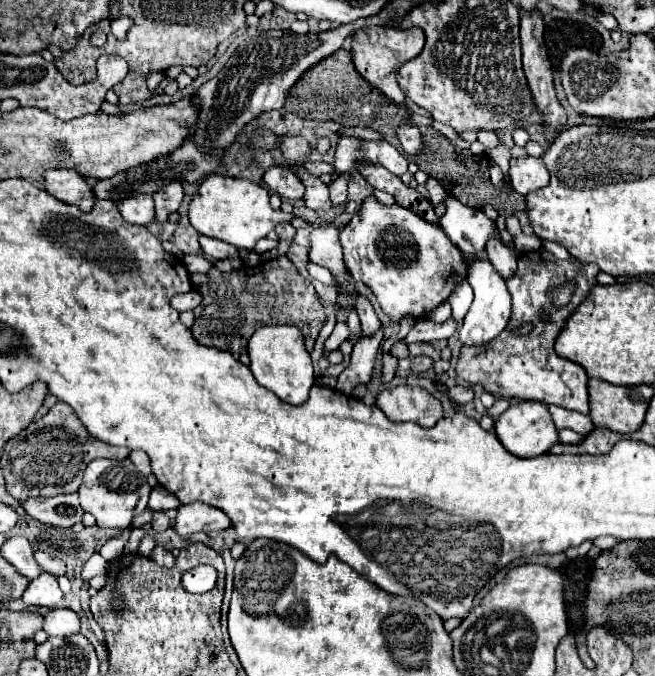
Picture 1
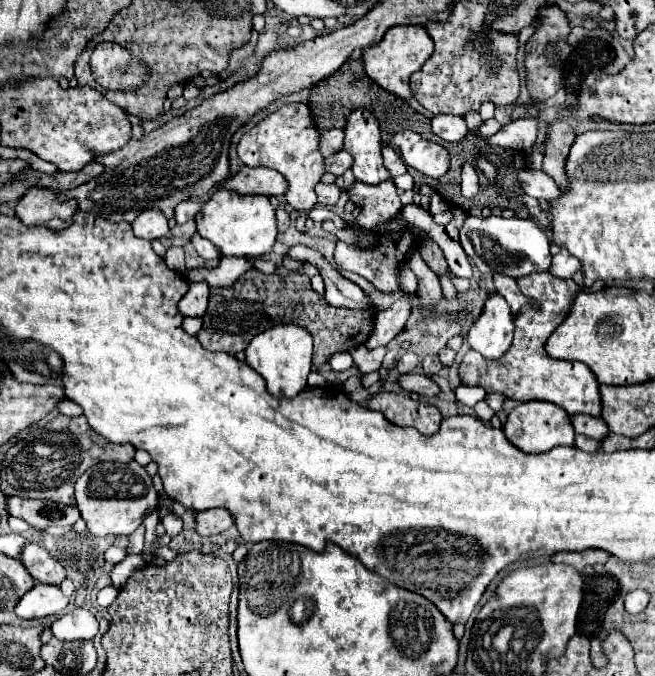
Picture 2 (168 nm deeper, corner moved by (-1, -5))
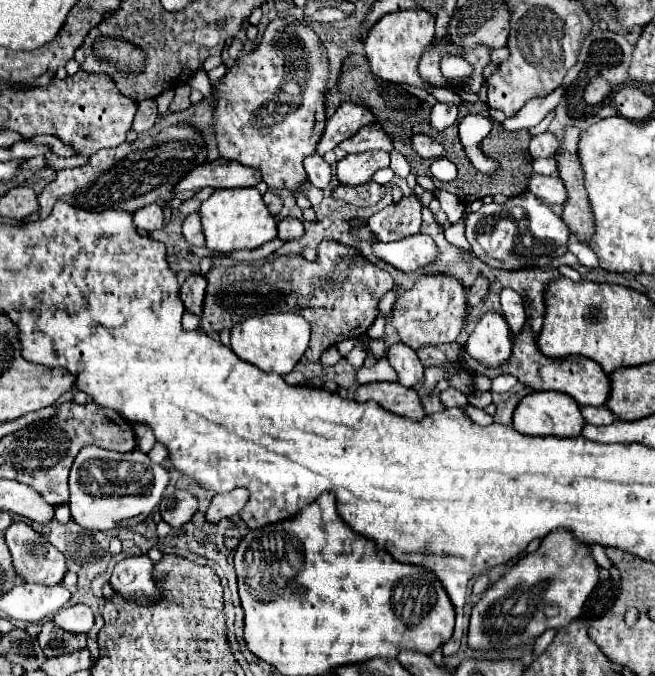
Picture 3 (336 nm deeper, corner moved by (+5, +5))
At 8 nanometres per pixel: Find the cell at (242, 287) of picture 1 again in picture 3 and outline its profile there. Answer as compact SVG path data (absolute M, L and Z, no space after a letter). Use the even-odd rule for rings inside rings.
M323 240L319 244L315 262L293 254L267 262L235 262L227 268L211 268L207 282L201 316L201 328L205 332L231 330L237 322L257 314L297 312L313 328L313 340L305 352L309 362L319 362L323 350L341 340L363 336L377 318L379 300L393 288L389 272L365 260L355 248L335 240Z

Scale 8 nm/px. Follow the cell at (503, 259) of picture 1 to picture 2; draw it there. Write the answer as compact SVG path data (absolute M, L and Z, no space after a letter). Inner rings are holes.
M493 274L493 282L495 282L495 290L507 300L507 304L511 306L511 312L517 314L521 306L525 304L535 305L535 301L532 298L528 298L521 294L519 286L517 286L517 280L513 280L511 276L505 276L505 274Z

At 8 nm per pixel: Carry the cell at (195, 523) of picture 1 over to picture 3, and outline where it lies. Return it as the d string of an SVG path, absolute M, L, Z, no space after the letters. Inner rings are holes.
M235 488L233 492L217 494L205 512L207 520L219 522L223 518L231 518L241 512L241 508L247 504L247 500L249 500L249 492L245 492L245 488Z

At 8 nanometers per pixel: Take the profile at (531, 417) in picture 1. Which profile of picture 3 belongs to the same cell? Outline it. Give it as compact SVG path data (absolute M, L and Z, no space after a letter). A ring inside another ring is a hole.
M533 392L519 402L513 416L513 428L521 434L533 434L533 436L573 438L581 434L583 426L585 418L579 410L579 404L565 392Z

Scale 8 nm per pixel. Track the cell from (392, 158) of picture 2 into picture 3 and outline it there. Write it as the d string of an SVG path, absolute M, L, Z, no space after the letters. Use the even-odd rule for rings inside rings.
M397 150L391 152L391 170L397 174L397 176L403 176L407 178L409 176L409 162L403 154L399 154Z

